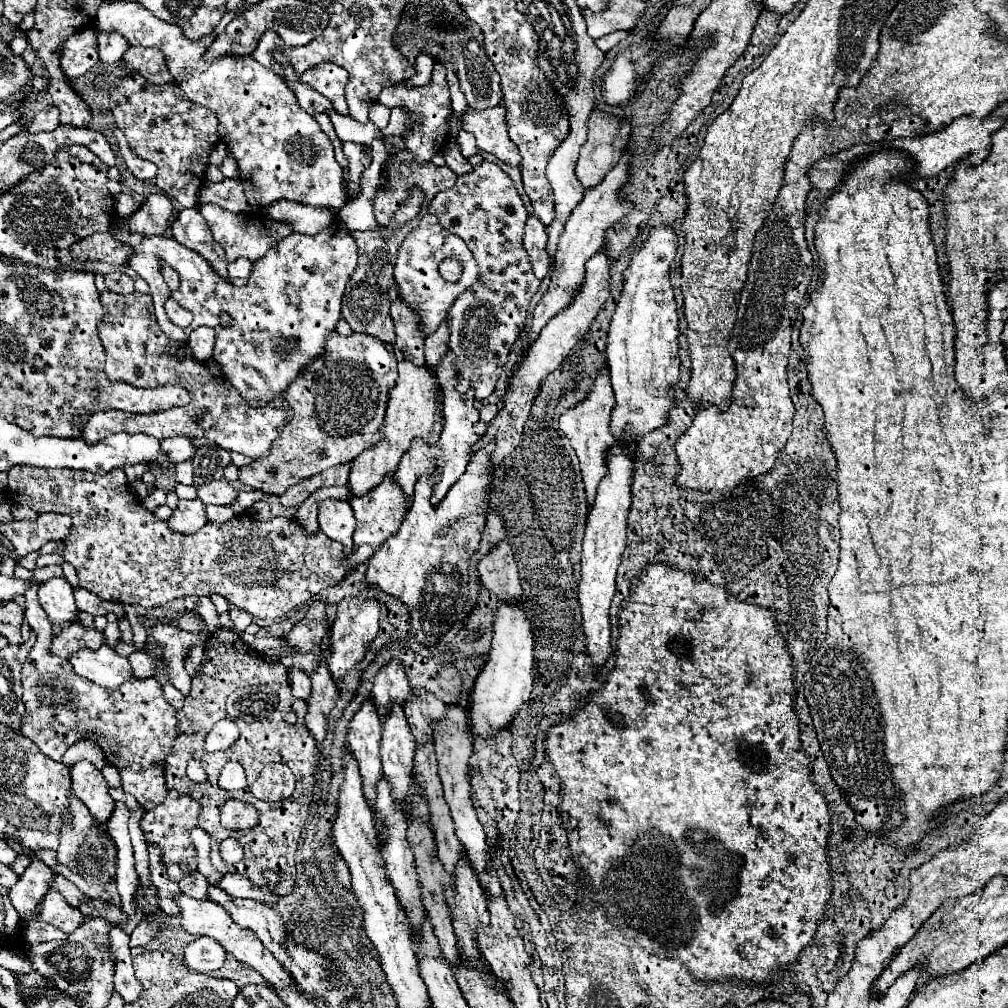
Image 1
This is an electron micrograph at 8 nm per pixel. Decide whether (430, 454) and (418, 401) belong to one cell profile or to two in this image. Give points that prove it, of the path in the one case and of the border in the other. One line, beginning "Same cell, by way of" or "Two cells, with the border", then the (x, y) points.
Two cells, with the border (409, 449), (411, 444), (413, 444), (413, 440), (422, 440), (426, 445), (437, 444), (438, 439), (440, 439), (440, 433), (442, 433), (443, 420)

